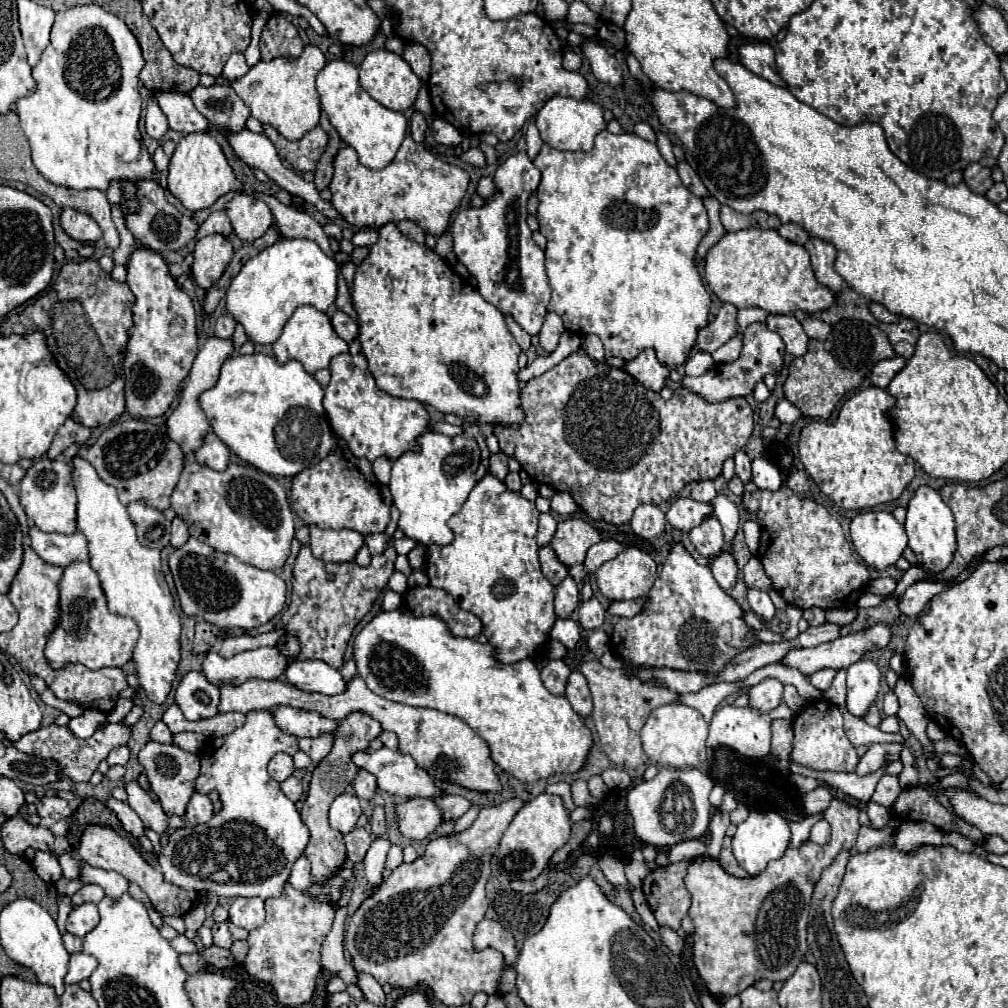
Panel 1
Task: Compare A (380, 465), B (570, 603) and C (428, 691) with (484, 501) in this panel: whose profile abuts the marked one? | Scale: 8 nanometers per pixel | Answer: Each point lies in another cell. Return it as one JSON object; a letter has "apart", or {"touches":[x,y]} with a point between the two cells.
{"A":"apart","B":{"touches":[553,603]},"C":{"touches":[504,662]}}

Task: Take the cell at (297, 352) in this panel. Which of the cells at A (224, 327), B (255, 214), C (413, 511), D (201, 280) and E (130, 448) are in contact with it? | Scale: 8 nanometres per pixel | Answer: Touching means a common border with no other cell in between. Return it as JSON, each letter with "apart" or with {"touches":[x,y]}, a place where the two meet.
{"A":"apart","B":"apart","C":"apart","D":"apart","E":"apart"}

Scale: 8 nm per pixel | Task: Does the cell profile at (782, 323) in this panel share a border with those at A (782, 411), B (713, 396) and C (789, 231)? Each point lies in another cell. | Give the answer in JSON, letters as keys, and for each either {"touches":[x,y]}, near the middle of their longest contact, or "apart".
{"A":"apart","B":{"touches":[777,334]},"C":"apart"}

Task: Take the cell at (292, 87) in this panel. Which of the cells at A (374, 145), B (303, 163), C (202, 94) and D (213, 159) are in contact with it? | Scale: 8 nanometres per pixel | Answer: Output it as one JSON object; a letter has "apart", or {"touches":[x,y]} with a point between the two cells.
{"A":{"touches":[315,85]},"B":{"touches":[284,136]},"C":{"touches":[237,94]},"D":"apart"}

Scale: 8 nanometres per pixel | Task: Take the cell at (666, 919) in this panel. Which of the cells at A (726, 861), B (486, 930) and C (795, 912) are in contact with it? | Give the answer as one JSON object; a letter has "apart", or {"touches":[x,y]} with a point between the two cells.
{"A":"apart","B":"apart","C":{"touches":[687,889]}}

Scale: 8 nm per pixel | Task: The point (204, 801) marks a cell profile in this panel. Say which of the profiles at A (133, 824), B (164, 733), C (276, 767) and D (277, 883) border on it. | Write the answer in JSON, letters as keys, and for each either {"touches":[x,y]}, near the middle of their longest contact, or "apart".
{"A":"apart","B":"apart","C":"apart","D":{"touches":[202,823]}}

